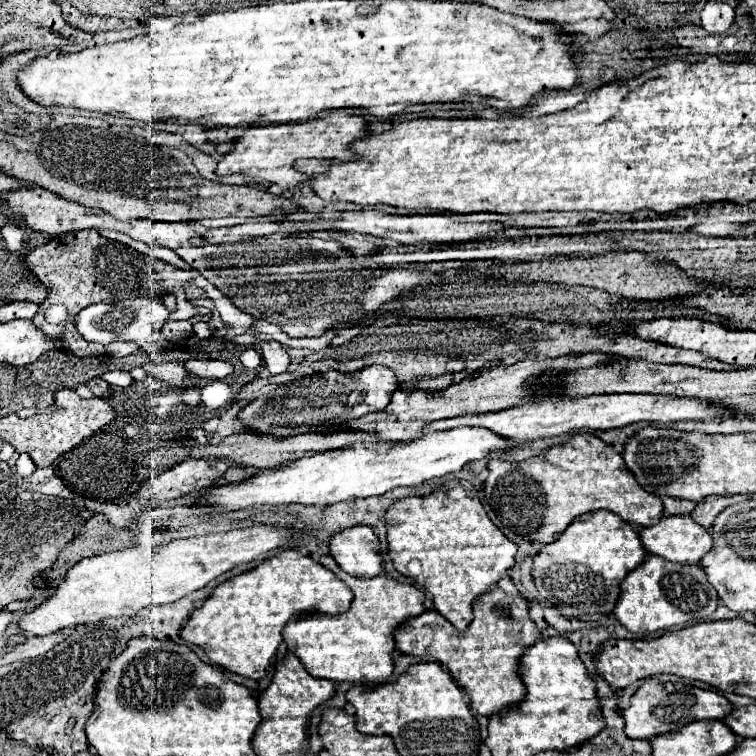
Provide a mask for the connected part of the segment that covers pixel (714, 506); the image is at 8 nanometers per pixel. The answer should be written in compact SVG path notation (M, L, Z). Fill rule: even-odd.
M708 496L708 498L704 498L700 504L696 504L696 510L692 512L692 518L700 524L700 526L704 526L706 530L710 530L712 528L712 524L714 524L714 520L716 520L716 516L724 510L724 508L728 508L728 506L732 506L732 504L738 504L738 502L742 502L744 498L750 498L750 496Z

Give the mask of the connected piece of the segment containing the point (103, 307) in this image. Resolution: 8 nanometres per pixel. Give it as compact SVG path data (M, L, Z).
M130 298L114 304L92 304L76 316L78 332L90 340L100 344L110 344L114 340L132 340L140 344L148 354L160 354L164 350L164 342L160 340L160 328L170 318L170 310L164 306L160 298Z

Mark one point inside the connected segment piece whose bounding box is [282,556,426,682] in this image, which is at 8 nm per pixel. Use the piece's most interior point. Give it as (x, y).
(358, 646)

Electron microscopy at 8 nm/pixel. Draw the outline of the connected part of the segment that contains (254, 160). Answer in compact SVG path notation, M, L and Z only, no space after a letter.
M334 110L332 114L318 116L300 124L270 124L254 126L246 130L238 140L236 148L228 152L216 168L216 174L248 174L260 182L274 182L280 186L296 186L308 182L310 176L294 168L298 158L338 158L338 160L356 160L358 154L350 150L352 142L368 134L366 122L362 116L346 114L344 110Z

